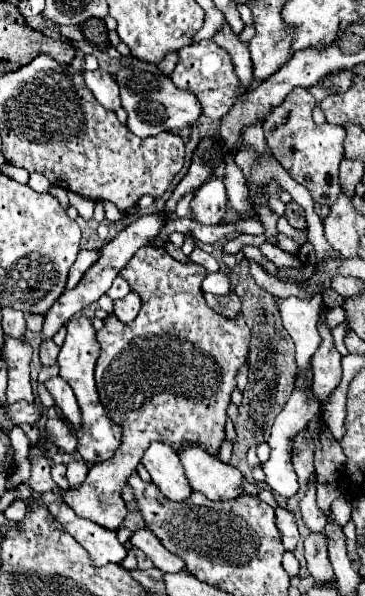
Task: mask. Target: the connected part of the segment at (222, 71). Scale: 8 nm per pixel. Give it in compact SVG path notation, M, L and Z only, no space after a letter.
M200 41L194 45L182 47L178 51L178 57L180 57L178 65L170 75L172 83L182 91L194 93L205 115L210 115L213 120L222 119L234 105L234 95L236 95L236 89L240 87L234 75L230 55L224 49L220 49L214 41Z

